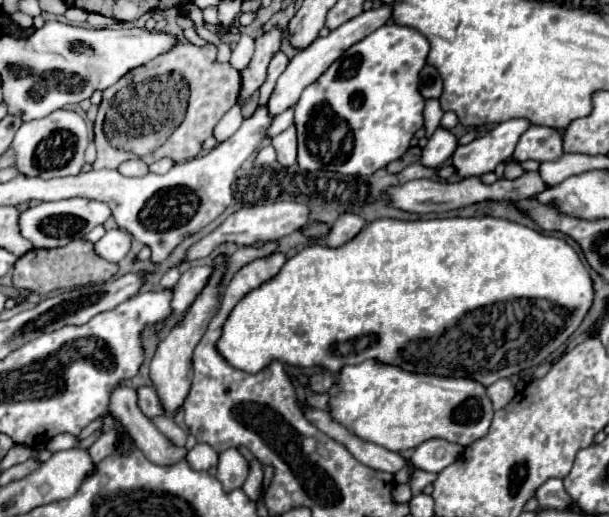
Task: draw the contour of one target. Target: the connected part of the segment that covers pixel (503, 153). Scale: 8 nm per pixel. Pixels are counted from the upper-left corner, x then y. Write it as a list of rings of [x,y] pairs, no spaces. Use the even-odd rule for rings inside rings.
[[[513,118],[497,124],[485,136],[473,140],[467,146],[459,146],[453,154],[453,166],[461,178],[481,176],[493,172],[499,162],[513,156],[513,150],[521,134],[531,126],[527,118]]]

